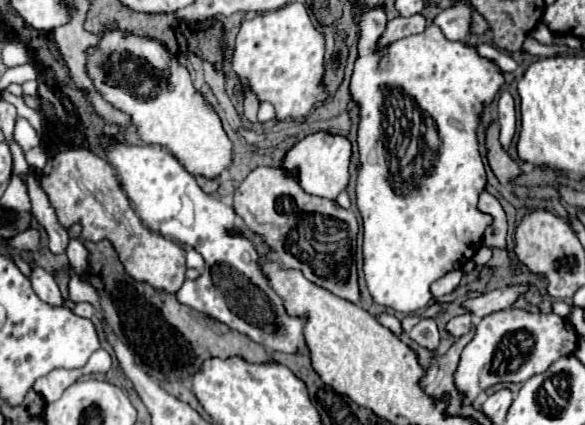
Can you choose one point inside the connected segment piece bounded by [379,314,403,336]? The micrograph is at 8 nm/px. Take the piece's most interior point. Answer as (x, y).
(387, 320)

